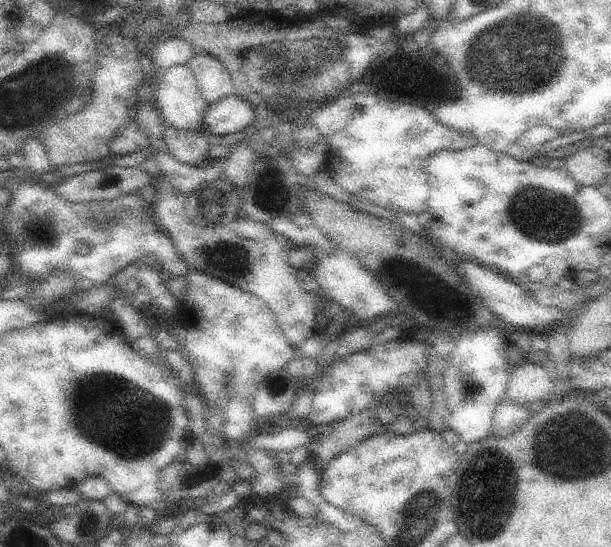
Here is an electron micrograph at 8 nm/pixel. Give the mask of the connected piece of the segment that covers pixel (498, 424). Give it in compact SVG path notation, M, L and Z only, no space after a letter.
M502 399L493 418L491 434L496 438L506 438L518 432L530 418L530 412L526 405Z

